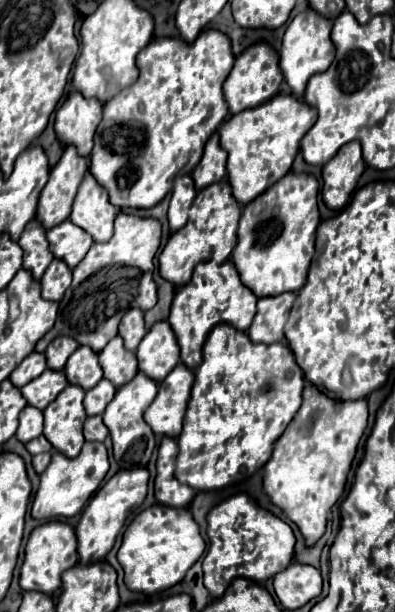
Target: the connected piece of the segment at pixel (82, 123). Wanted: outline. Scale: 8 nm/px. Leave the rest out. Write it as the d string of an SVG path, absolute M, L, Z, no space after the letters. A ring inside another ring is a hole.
M71 92L55 112L55 134L65 146L75 146L79 156L89 156L93 136L103 116L103 104L97 98L83 98L81 92Z

